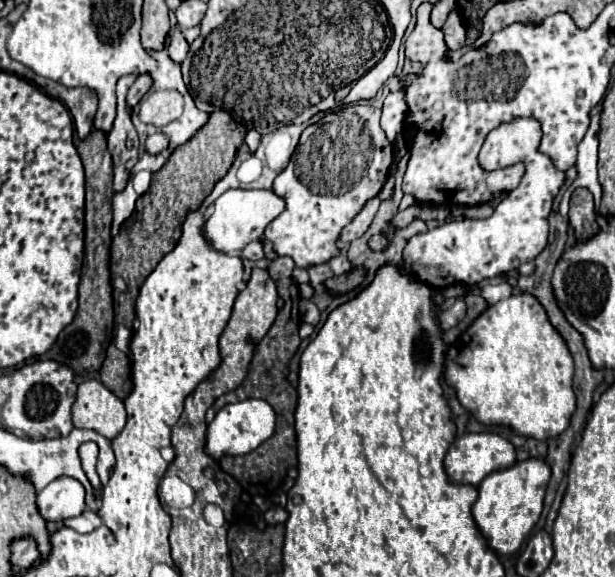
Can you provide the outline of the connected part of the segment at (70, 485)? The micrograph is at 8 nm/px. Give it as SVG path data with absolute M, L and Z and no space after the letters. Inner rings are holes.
M57 477L37 495L37 509L47 521L63 521L81 515L85 505L85 487L73 477Z

